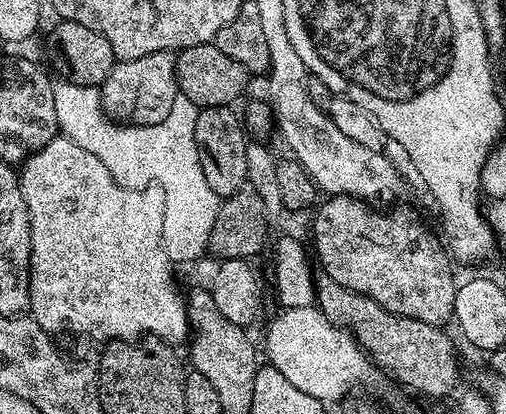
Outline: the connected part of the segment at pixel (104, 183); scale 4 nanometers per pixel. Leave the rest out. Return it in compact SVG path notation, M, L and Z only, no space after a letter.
M61 135L22 162L18 186L30 212L32 235L28 313L46 333L59 335L71 329L95 337L98 343L145 337L179 343L191 336L186 297L174 282L175 266L162 242L164 207L157 192L129 189L116 183L96 155L84 151L84 147L76 147L76 143Z

